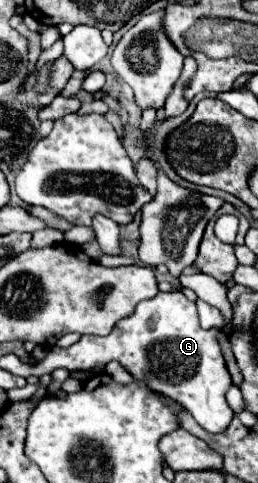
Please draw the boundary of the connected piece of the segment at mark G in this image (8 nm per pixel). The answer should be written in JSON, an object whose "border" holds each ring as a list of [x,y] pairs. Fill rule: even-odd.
{"border":[[[159,292],[159,296],[137,304],[133,316],[119,320],[109,336],[83,336],[69,348],[49,348],[47,356],[33,366],[33,376],[41,378],[43,374],[51,374],[55,368],[65,368],[69,372],[95,372],[97,364],[117,360],[133,378],[145,380],[149,388],[183,404],[201,428],[219,434],[227,430],[235,412],[225,400],[231,376],[225,368],[217,334],[219,330],[209,332],[199,326],[195,302],[187,300],[181,292]]]}

